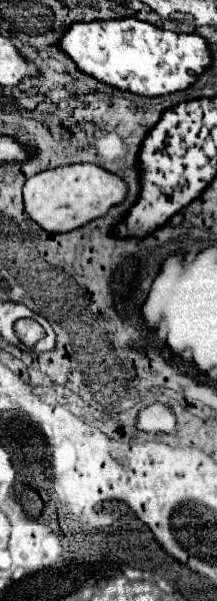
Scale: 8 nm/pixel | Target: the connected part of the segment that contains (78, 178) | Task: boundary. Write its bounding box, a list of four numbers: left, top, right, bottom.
[24,164,126,234]

